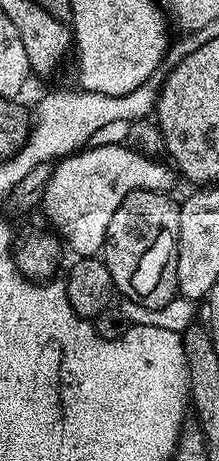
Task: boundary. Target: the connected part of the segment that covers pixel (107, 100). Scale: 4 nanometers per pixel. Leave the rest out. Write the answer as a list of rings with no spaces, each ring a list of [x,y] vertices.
[[[150,79],[130,94],[108,95],[97,92],[85,92],[78,88],[60,90],[44,95],[34,110],[34,122],[29,129],[28,138],[40,138],[46,144],[40,161],[47,162],[73,155],[85,147],[102,130],[107,123],[133,120],[149,117],[159,100],[160,84],[157,79]]]

